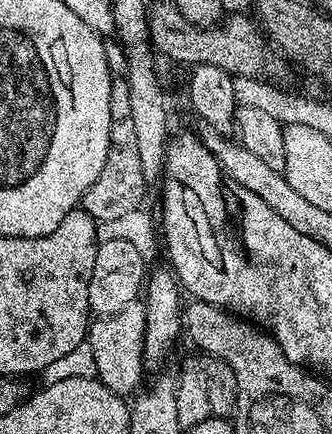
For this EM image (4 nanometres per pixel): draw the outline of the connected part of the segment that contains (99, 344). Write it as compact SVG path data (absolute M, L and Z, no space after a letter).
M142 300L128 304L115 314L95 317L89 323L88 341L92 348L92 356L96 360L96 377L113 394L133 395L139 389L137 386L141 384L142 374L144 375L145 327L146 304Z

